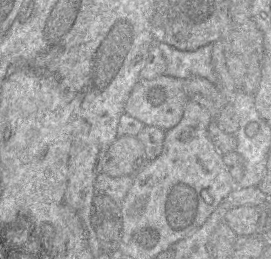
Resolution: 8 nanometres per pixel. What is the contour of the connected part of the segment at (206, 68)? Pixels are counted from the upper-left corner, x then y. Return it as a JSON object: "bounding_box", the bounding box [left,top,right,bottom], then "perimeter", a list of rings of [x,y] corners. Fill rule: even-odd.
{"bounding_box":[155,43,218,87],"perimeter":[[[155,43],[165,61],[165,75],[187,80],[198,76],[218,87],[218,80],[212,64],[212,45],[207,44],[195,51],[181,51],[166,43]]]}

